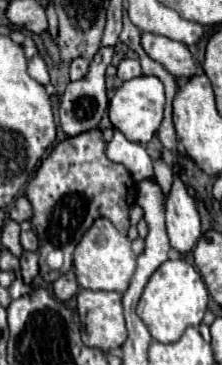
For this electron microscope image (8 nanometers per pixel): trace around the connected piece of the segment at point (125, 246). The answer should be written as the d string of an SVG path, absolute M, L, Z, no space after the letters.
M101 217L85 231L83 239L77 243L73 271L77 275L77 283L83 289L125 293L125 289L129 287L131 275L135 273L135 261L137 261L137 255L131 251L131 241L125 235L121 235L109 219Z

